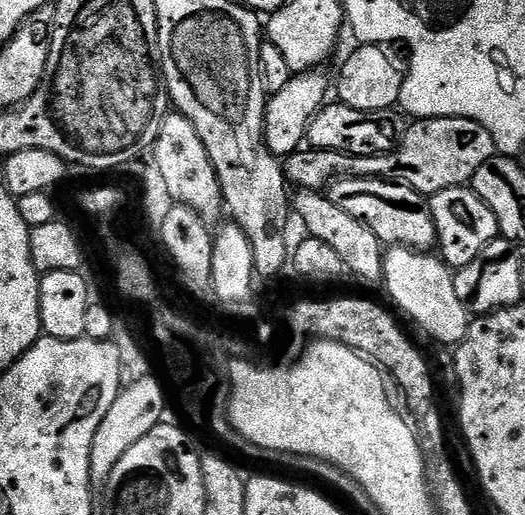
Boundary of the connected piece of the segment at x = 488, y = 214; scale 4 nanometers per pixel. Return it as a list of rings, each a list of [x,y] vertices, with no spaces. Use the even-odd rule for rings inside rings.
[[[469,186],[441,190],[430,197],[431,213],[435,219],[437,252],[444,264],[452,270],[469,266],[494,240],[500,239],[497,218],[485,202]]]

